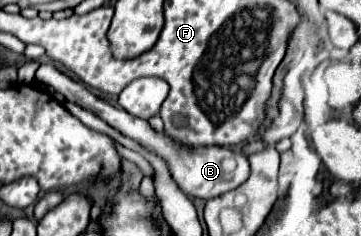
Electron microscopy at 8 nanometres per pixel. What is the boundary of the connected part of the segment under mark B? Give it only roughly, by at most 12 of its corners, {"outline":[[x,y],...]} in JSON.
{"outline":[[43,63],[37,81],[59,89],[123,135],[161,155],[179,189],[213,199],[249,179],[233,149],[183,149],[145,119],[109,105]]}

